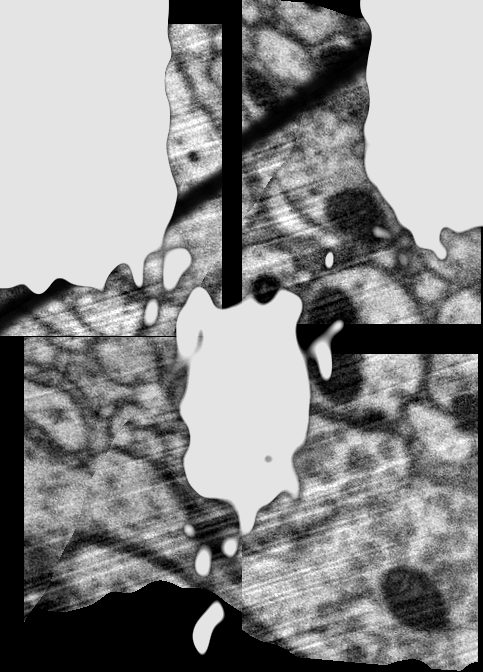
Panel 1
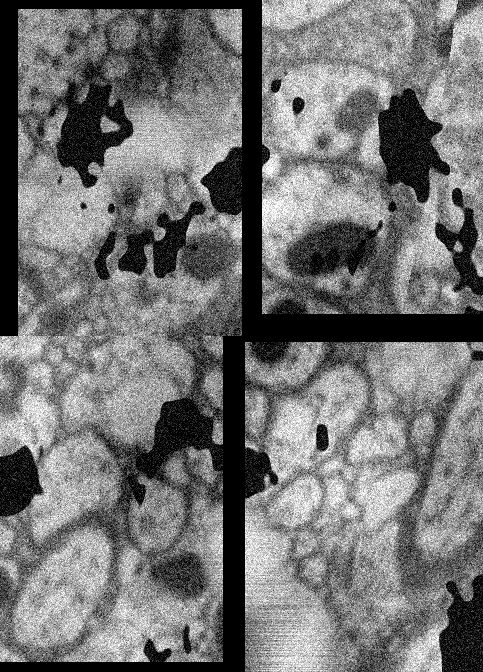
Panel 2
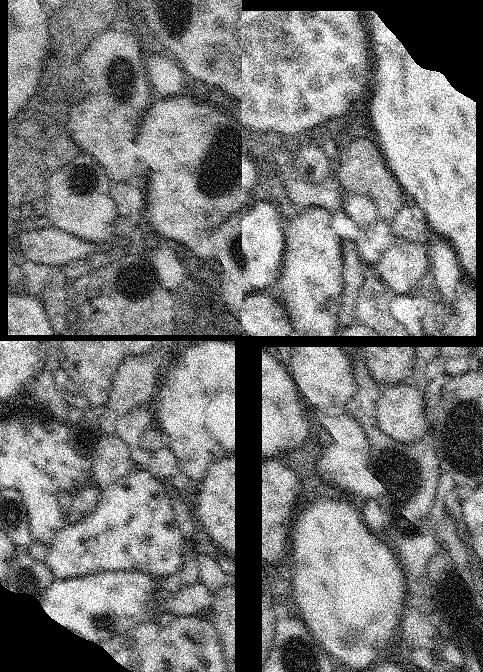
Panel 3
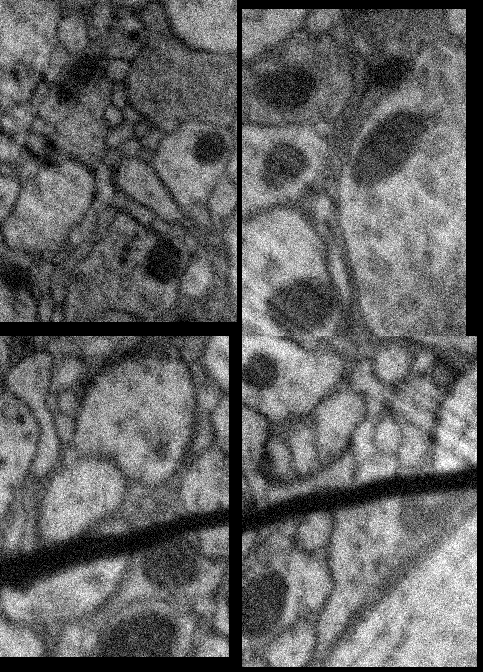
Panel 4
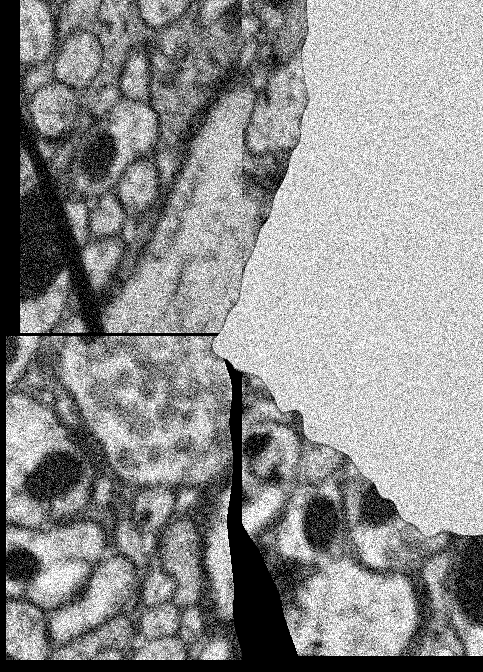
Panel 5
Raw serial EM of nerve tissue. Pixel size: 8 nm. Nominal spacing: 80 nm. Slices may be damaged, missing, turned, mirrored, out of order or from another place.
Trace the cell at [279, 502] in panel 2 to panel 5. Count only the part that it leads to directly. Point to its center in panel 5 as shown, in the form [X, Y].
[82, 57]

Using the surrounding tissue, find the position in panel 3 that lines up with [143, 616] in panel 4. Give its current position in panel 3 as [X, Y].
[436, 555]

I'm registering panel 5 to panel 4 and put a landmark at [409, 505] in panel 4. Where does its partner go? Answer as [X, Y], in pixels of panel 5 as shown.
[218, 42]

